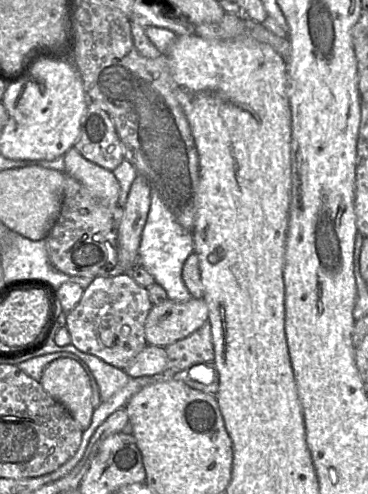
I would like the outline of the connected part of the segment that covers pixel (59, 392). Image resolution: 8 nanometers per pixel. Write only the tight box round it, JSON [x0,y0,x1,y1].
[40,357,94,430]

